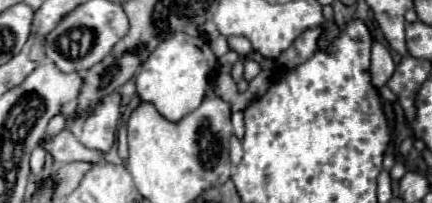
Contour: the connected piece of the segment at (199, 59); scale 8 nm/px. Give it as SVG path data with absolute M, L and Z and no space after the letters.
M183 32L173 34L171 38L163 40L151 52L151 56L141 64L139 72L135 74L137 92L141 100L155 104L161 116L177 122L189 112L193 112L205 98L207 88L209 88L209 74L213 72L215 64L217 64L217 58L209 50L207 42L201 46L197 44L197 40L193 40L191 36Z

